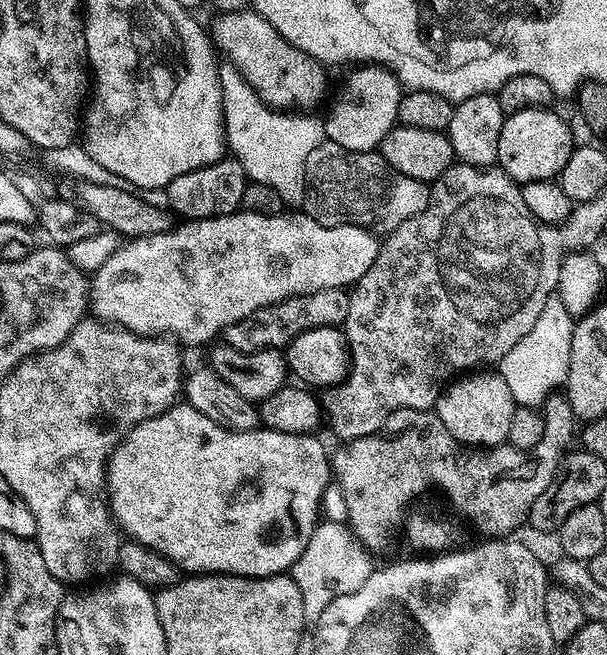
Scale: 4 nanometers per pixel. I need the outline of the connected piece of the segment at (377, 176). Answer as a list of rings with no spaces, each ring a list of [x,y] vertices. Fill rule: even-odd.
[[[325,139],[323,144],[310,150],[310,158],[306,158],[302,211],[319,224],[349,224],[377,234],[387,234],[402,226],[402,222],[414,218],[414,214],[422,214],[422,210],[426,210],[428,190],[429,185],[425,181],[406,178],[406,174],[394,170],[379,151],[355,152]]]

